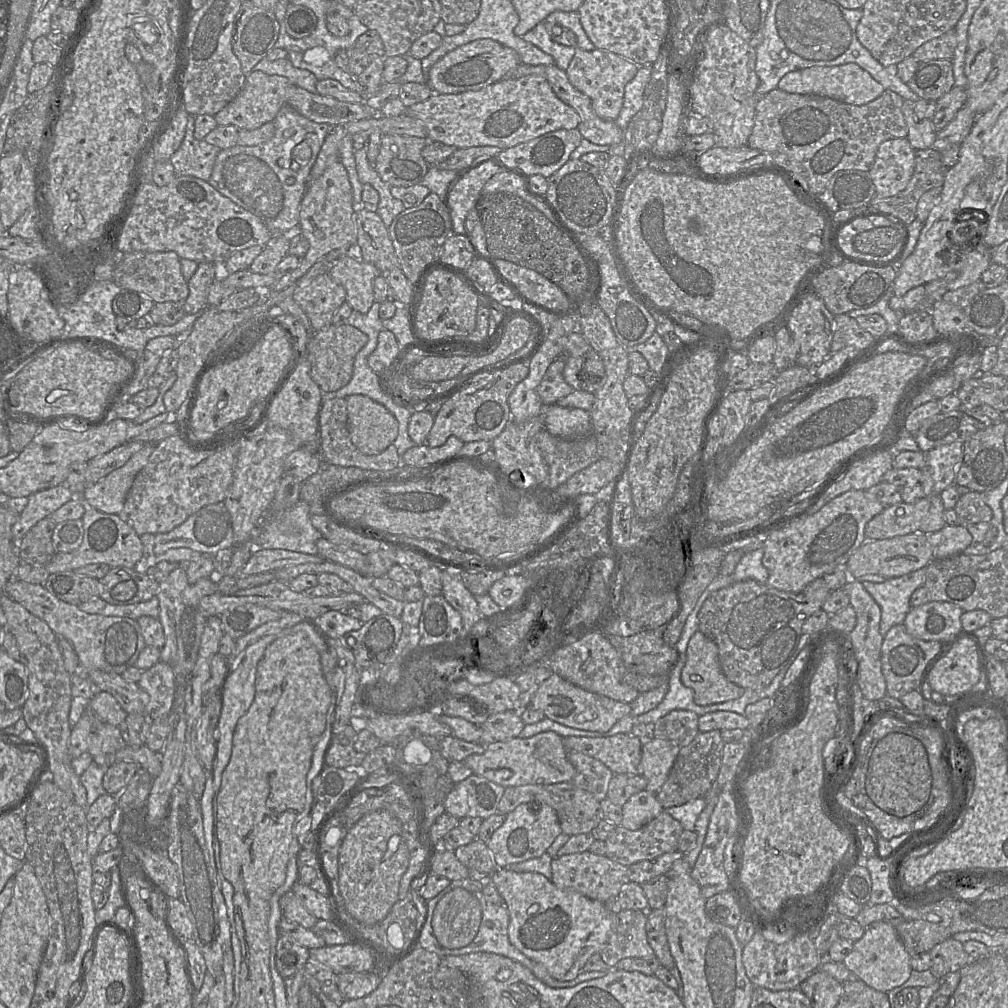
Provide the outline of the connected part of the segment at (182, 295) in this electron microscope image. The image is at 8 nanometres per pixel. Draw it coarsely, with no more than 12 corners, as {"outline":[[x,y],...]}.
{"outline":[[173,251],[118,254],[112,280],[154,303],[185,301]]}

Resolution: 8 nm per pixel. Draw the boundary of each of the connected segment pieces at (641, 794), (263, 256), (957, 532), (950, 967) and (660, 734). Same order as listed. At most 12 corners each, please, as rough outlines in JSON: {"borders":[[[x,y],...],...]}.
{"borders":[[[646,789],[622,806],[621,826],[637,830],[664,810]],[[296,230],[274,234],[249,269],[259,274],[274,273],[289,254]],[[945,525],[928,537],[933,559],[963,553],[972,535]],[[953,938],[935,945],[930,971],[937,980],[976,961]],[[673,710],[654,724],[654,737],[688,745],[699,715]]]}

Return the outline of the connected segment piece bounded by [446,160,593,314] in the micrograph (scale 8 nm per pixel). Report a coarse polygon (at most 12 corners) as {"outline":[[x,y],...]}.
{"outline":[[485,160],[446,205],[536,304],[567,314],[593,282],[521,173]]}

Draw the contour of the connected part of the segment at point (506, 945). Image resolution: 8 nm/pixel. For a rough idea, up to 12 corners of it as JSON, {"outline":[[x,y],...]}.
{"outline":[[451,881],[427,902],[418,946],[440,957],[474,952],[521,963],[553,988],[617,967],[560,981],[510,943],[504,902],[484,881]]}

